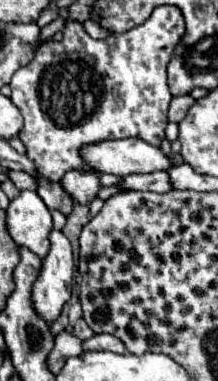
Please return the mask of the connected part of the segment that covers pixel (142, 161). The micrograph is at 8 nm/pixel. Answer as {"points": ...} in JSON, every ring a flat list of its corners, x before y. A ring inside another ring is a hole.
{"points":[[140,138,100,142,84,148,82,156,92,168,116,176,148,174,172,168,172,160,158,146,150,146]]}

